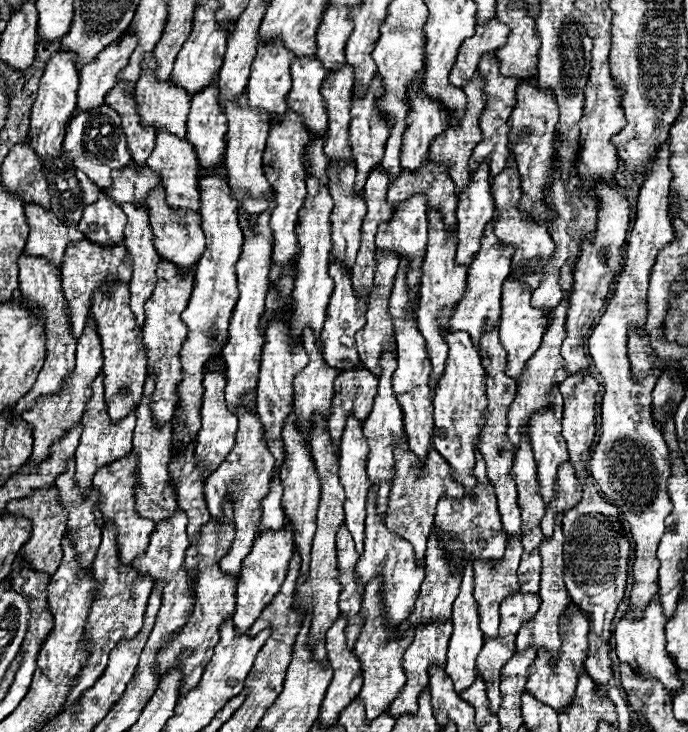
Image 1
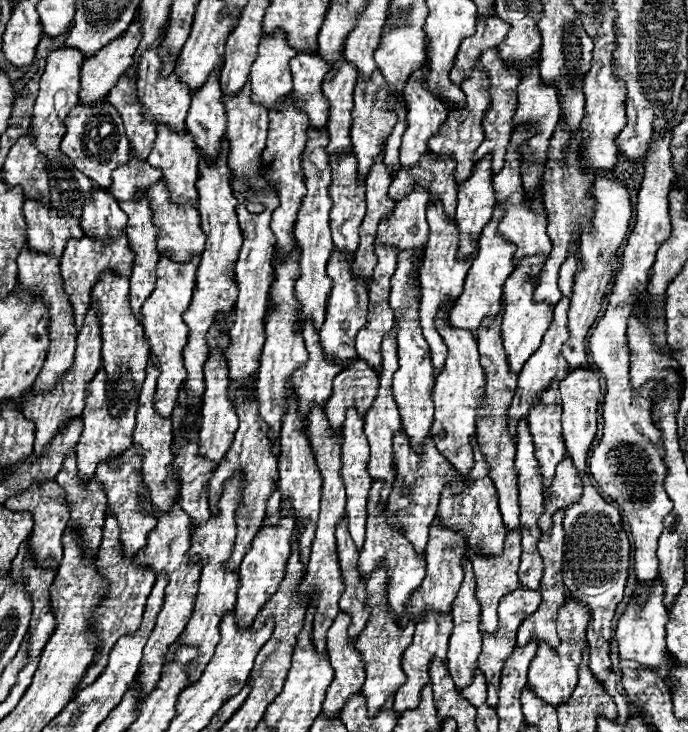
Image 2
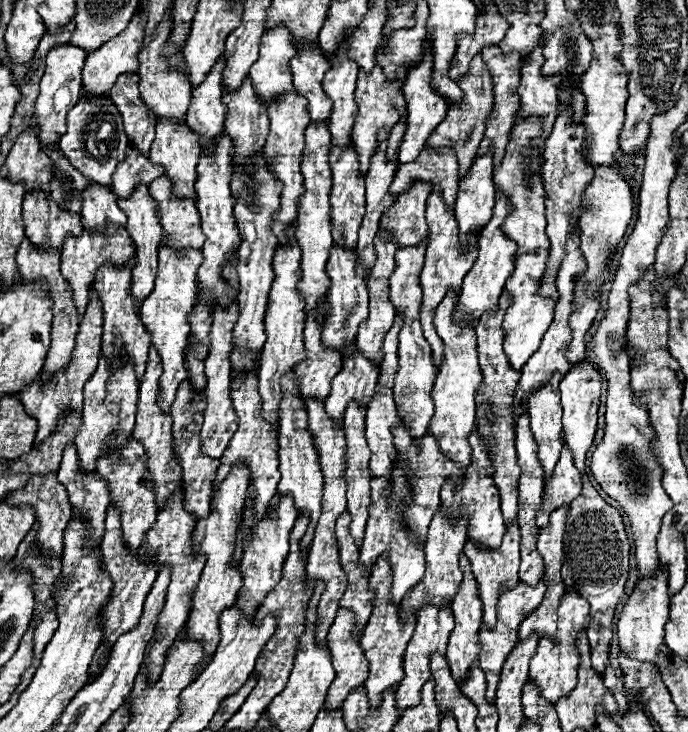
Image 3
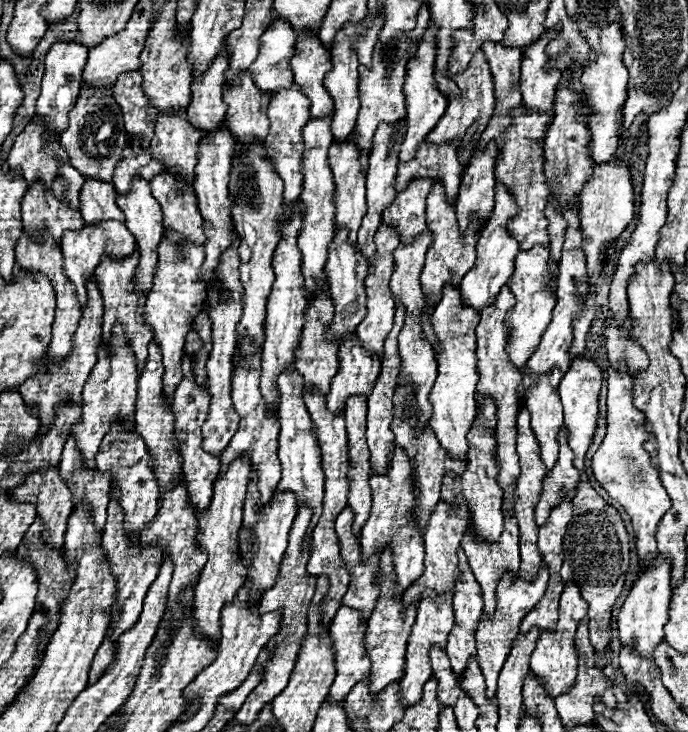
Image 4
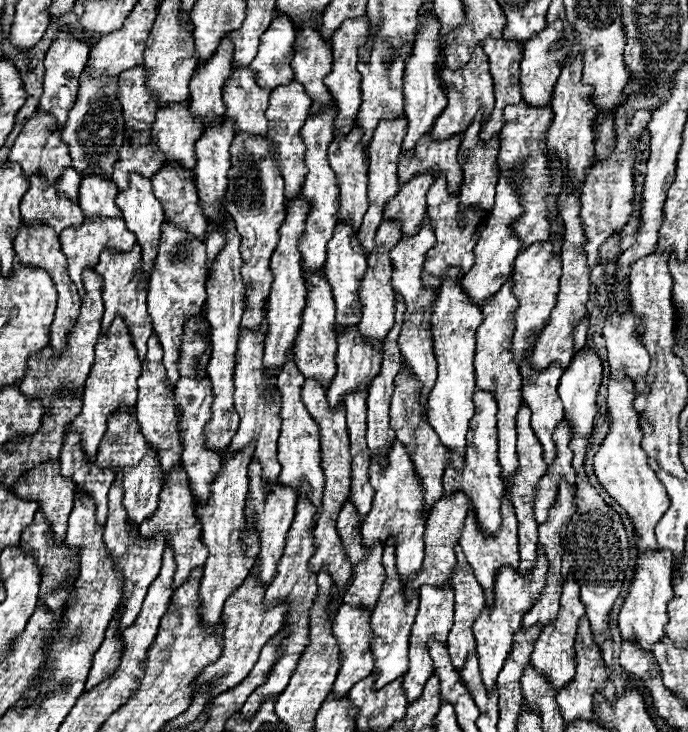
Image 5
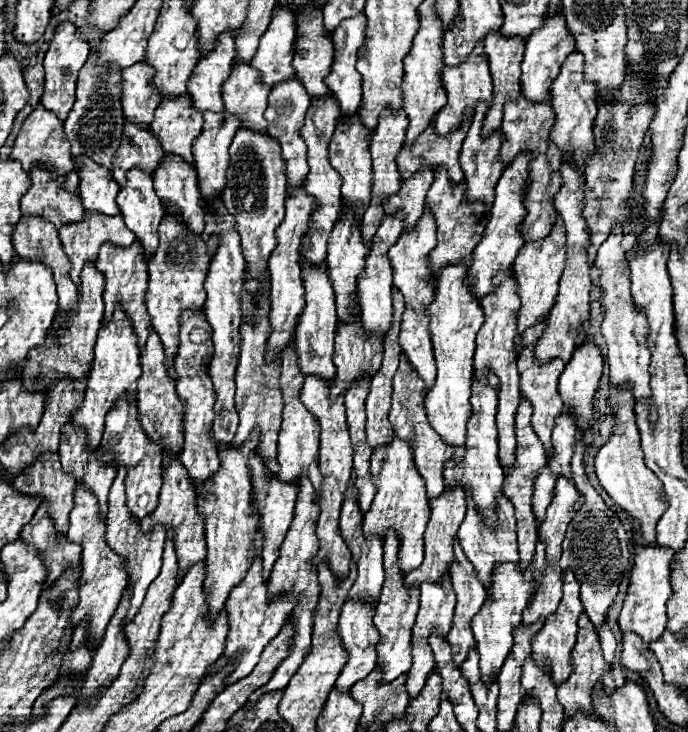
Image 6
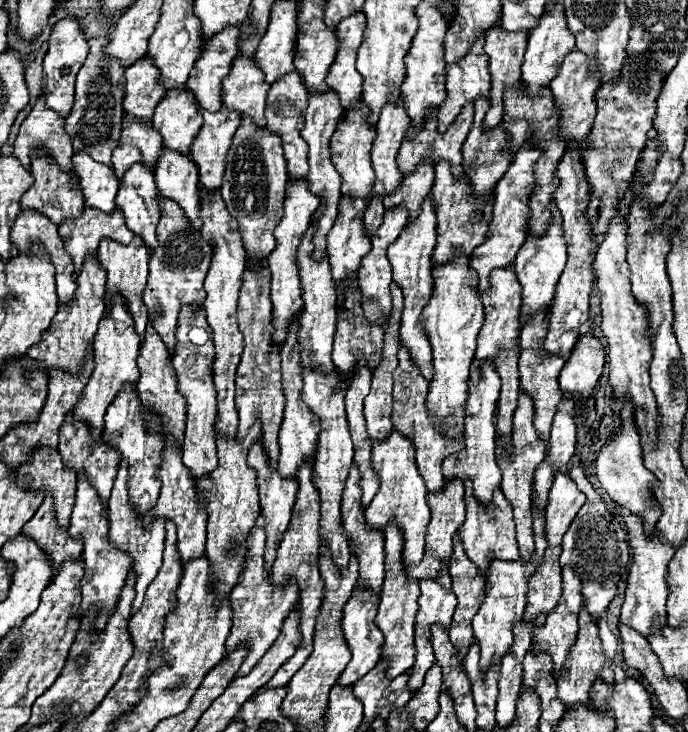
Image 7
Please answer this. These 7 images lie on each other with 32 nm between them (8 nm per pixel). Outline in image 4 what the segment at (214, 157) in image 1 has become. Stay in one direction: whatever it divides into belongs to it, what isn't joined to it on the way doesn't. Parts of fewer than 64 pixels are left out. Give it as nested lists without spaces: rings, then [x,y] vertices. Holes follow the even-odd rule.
[[[224,42],[216,60],[200,74],[198,80],[192,80],[192,98],[188,106],[188,118],[192,124],[198,124],[202,134],[216,130],[224,116],[226,104],[222,102],[222,86],[228,72],[228,46]]]

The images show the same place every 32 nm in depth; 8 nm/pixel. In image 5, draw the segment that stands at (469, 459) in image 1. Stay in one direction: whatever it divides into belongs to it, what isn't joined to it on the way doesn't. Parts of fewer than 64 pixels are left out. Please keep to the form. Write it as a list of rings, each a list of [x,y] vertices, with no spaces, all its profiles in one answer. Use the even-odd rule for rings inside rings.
[[[448,268],[444,280],[438,288],[436,300],[430,306],[430,330],[434,340],[434,354],[438,362],[438,380],[428,394],[428,424],[436,430],[446,448],[460,450],[466,448],[466,428],[474,416],[472,392],[476,386],[474,376],[474,348],[476,348],[476,328],[482,324],[480,306],[470,302],[468,294],[458,282],[460,270]],[[448,278],[448,280],[446,280]]]

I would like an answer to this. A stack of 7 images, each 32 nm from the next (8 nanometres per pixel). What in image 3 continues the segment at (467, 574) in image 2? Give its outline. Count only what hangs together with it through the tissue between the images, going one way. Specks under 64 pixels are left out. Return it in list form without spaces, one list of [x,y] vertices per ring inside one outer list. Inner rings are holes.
[[[460,554],[460,570],[464,572],[464,580],[460,582],[458,586],[458,592],[452,600],[452,612],[454,612],[454,620],[456,620],[456,626],[454,630],[450,632],[450,640],[448,640],[448,652],[446,652],[446,658],[448,658],[448,664],[450,664],[450,670],[452,670],[452,676],[456,678],[458,684],[462,684],[468,676],[468,668],[470,664],[476,660],[480,648],[478,648],[478,628],[480,628],[480,622],[482,622],[482,600],[478,596],[478,584],[474,580],[474,574],[472,574],[472,568],[470,568],[470,562],[464,554]]]

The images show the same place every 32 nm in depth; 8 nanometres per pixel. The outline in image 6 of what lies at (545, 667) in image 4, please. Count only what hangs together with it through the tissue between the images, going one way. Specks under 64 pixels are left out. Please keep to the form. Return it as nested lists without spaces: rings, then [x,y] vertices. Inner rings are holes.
[[[572,570],[564,572],[564,596],[560,600],[558,610],[548,618],[548,622],[544,624],[542,630],[538,630],[538,634],[532,640],[532,656],[534,660],[546,660],[548,662],[548,672],[552,674],[554,682],[560,684],[566,676],[570,676],[570,652],[572,646],[576,642],[576,632],[578,632],[578,616],[582,612],[582,602],[580,602],[580,582],[574,578]]]

